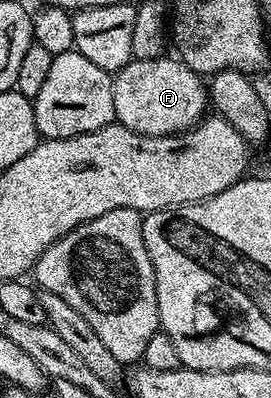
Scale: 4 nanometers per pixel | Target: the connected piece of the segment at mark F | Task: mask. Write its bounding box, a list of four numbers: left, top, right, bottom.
[111,56,209,136]

